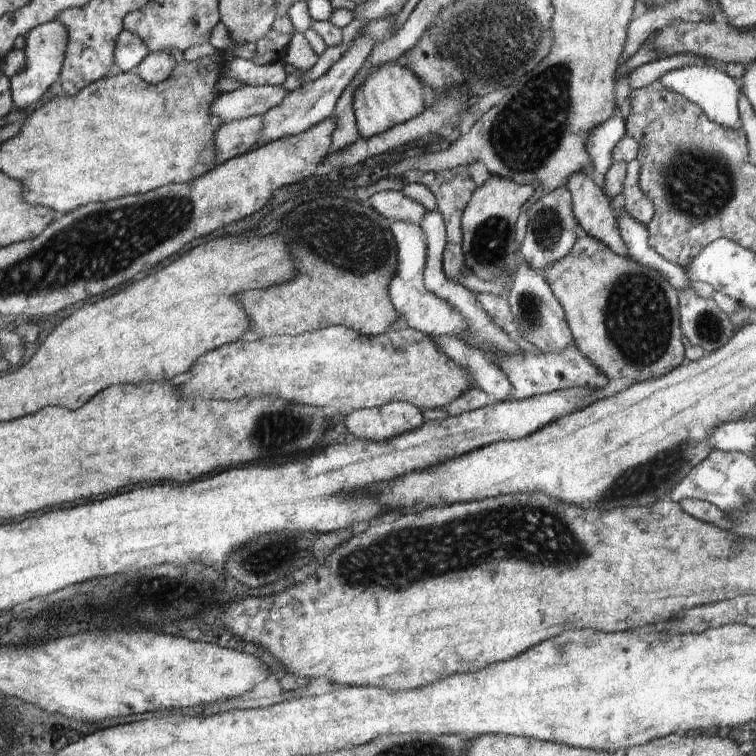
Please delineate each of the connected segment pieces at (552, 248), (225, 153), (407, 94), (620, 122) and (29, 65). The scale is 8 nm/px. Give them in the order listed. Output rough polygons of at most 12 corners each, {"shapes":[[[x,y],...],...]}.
{"shapes":[[[564,186],[532,204],[520,243],[544,276],[576,244],[577,220]],[[262,116],[222,124],[214,134],[216,165],[250,152]],[[405,66],[372,68],[354,92],[360,138],[420,116],[425,88]],[[613,116],[590,132],[586,150],[593,176],[604,176],[626,135],[625,120]],[[60,20],[25,35],[26,68],[9,78],[16,110],[58,80],[68,44]]]}

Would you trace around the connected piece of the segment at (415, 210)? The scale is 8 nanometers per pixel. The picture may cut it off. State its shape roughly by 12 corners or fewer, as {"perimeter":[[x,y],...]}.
{"perimeter":[[381,191],[372,208],[389,221],[422,224],[426,209],[401,191]]}

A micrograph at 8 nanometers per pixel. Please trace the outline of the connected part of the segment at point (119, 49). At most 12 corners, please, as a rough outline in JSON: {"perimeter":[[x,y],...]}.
{"perimeter":[[123,30],[116,38],[115,69],[133,71],[150,54],[144,41]]}

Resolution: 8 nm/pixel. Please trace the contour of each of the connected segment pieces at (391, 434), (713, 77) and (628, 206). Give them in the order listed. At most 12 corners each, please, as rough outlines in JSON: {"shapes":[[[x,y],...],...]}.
{"shapes":[[[407,402],[356,410],[346,416],[352,436],[396,438],[424,424]],[[717,66],[666,72],[664,88],[716,124],[743,130],[741,83]],[[640,162],[627,164],[623,184],[630,218],[647,225],[654,206],[639,187]]]}

